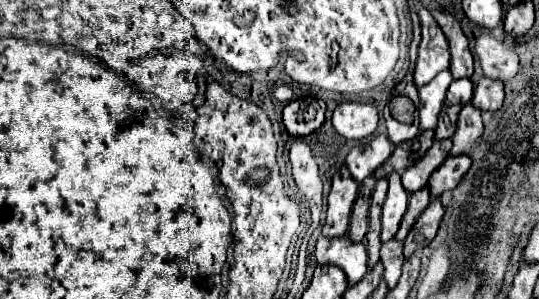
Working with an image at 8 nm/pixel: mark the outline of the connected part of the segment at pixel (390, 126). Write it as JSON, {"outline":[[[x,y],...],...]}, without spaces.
{"outline":[[[385,113],[385,121],[387,121],[387,133],[389,133],[389,139],[399,145],[407,139],[413,139],[417,133],[419,133],[419,121],[415,119],[411,125],[403,125],[403,123],[397,123],[389,113]]]}

